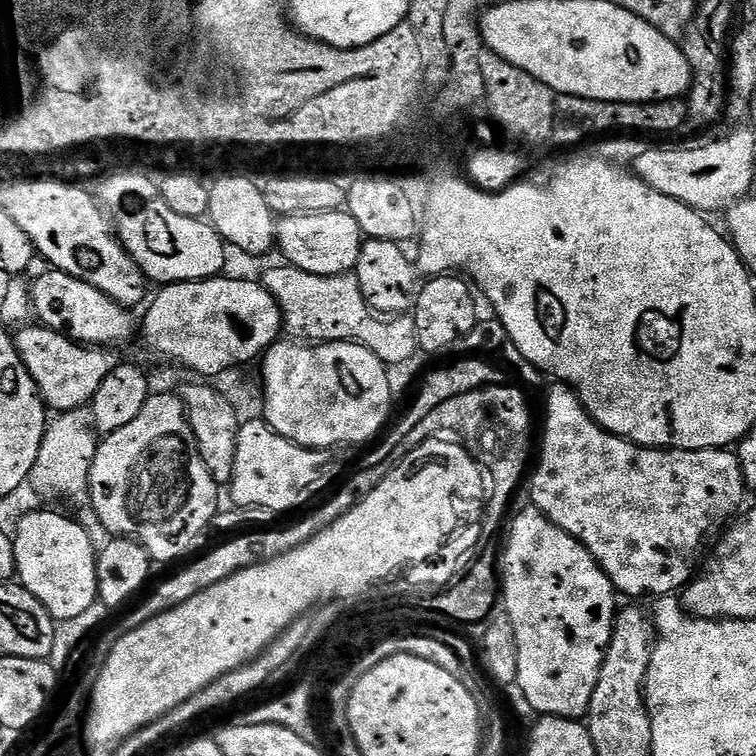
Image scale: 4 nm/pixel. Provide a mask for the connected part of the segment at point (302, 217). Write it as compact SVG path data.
M346 210L335 212L311 212L279 217L276 226L278 252L285 256L287 263L298 270L306 270L319 276L343 276L351 273L358 262L360 247L365 235L358 222Z

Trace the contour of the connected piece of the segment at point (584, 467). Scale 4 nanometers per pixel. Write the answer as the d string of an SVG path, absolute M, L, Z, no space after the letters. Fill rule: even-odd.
M556 382L553 385L548 392L548 405L544 408L544 441L540 444L540 461L536 464L536 473L533 474L532 484L530 484L531 503L554 526L558 526L566 534L573 536L579 544L586 546L586 550L598 562L600 569L610 578L617 593L624 595L625 592L628 596L652 596L651 598L668 598L679 593L697 575L698 565L709 547L708 539L716 531L719 533L733 519L731 516L739 510L740 503L744 500L746 489L739 455L735 451L722 448L699 448L698 450L644 448L640 444L634 444L631 440L623 440L621 436L613 436L611 432L606 431L584 409L584 404L580 401L579 396L567 384Z

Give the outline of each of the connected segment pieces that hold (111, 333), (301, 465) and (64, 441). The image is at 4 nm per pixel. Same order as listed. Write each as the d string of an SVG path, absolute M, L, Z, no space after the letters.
M47 270L36 281L31 281L32 310L43 327L62 332L89 346L128 344L138 336L138 316L131 307L114 302L102 290L90 286L65 272Z
M263 418L245 419L238 434L238 454L234 454L234 474L230 485L232 500L240 508L288 512L292 504L307 502L332 456L331 451L303 448L282 438L282 434L275 432Z
M84 410L61 412L49 423L44 441L38 450L38 458L32 467L30 481L38 495L45 501L80 500L89 495L90 466L98 443L98 433Z

